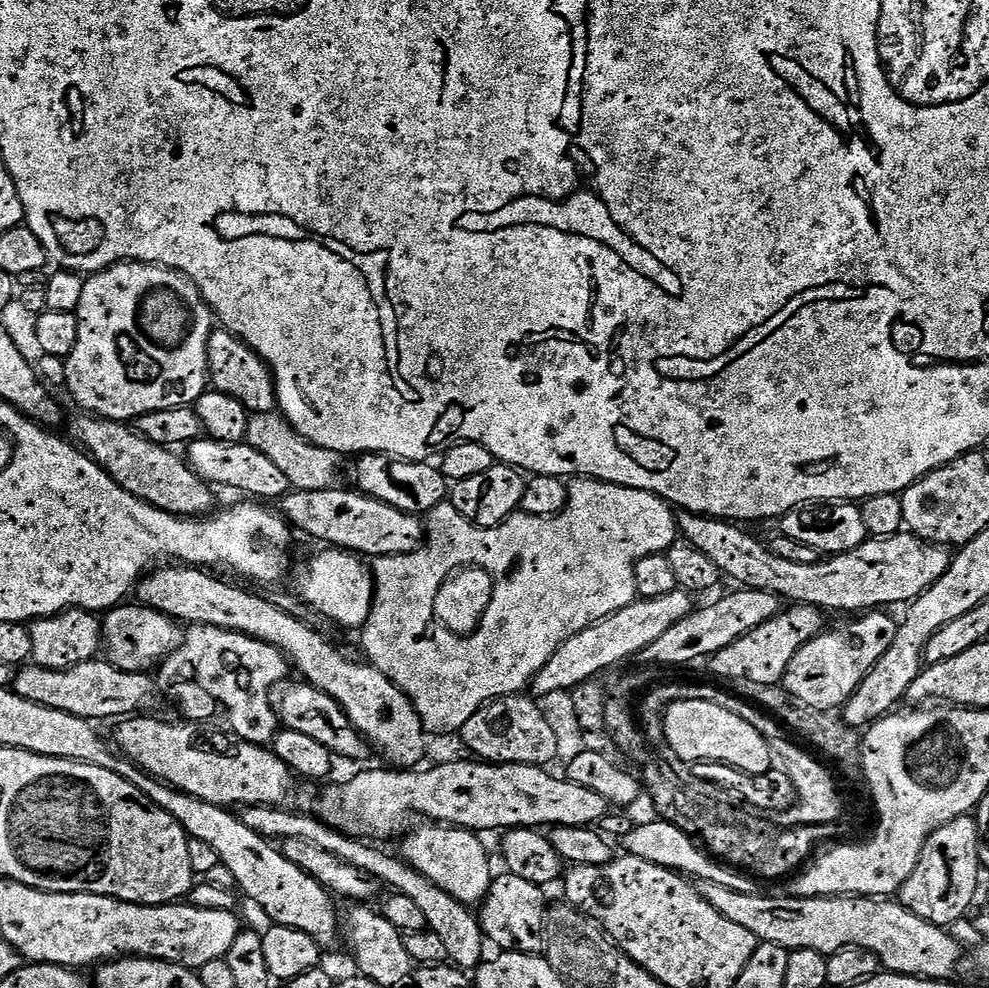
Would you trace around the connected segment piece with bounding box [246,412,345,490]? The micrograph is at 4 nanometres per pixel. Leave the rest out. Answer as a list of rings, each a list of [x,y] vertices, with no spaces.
[[[276,412],[251,413],[248,416],[248,439],[246,442],[254,450],[258,450],[258,454],[266,454],[266,458],[270,458],[270,462],[274,462],[274,466],[279,466],[282,469],[282,474],[286,474],[289,485],[295,490],[330,490],[339,488],[345,483],[344,464],[340,461],[343,460],[341,453],[311,444],[303,434],[292,427],[283,415]]]

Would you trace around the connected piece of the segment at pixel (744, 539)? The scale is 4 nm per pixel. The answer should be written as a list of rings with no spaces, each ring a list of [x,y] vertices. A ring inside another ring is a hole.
[[[681,511],[678,516],[678,532],[681,537],[687,543],[691,544],[693,548],[697,548],[698,550],[702,550],[702,554],[706,554],[706,558],[710,558],[710,562],[714,562],[714,566],[718,566],[720,568],[721,573],[725,577],[728,576],[733,580],[733,585],[739,586],[744,590],[751,590],[754,592],[773,592],[775,596],[779,596],[781,598],[787,598],[789,596],[789,601],[795,602],[797,604],[809,604],[810,606],[814,606],[815,608],[819,608],[821,610],[827,610],[829,613],[832,612],[856,612],[852,614],[860,614],[865,610],[880,610],[885,606],[884,604],[901,604],[901,606],[907,605],[909,602],[913,600],[917,600],[927,588],[932,585],[933,579],[937,576],[943,574],[950,563],[950,556],[943,547],[940,546],[932,546],[925,544],[923,540],[919,540],[917,536],[912,535],[911,532],[904,530],[901,531],[897,536],[890,536],[884,539],[873,539],[869,538],[865,540],[862,546],[858,546],[853,552],[843,552],[841,556],[834,556],[831,558],[821,559],[820,563],[815,564],[814,566],[802,566],[802,562],[790,562],[786,558],[782,558],[779,554],[779,551],[767,548],[766,545],[763,544],[760,540],[755,540],[754,537],[751,536],[748,532],[743,532],[741,525],[736,522],[729,522],[727,520],[718,520],[710,516],[697,516],[695,512],[686,512]]]

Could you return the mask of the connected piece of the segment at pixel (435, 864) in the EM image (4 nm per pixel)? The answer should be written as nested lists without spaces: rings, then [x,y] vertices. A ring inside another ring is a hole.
[[[428,822],[420,828],[409,831],[403,837],[403,860],[414,870],[418,870],[430,882],[434,882],[446,894],[450,894],[455,900],[461,900],[463,904],[476,906],[488,895],[488,889],[492,887],[494,871],[488,861],[488,852],[477,833],[455,826],[445,826],[435,822]]]

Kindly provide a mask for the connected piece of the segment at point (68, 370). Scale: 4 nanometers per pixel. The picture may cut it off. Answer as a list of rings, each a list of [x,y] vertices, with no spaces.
[[[135,262],[113,264],[85,279],[75,311],[78,338],[74,350],[63,361],[68,392],[84,407],[81,409],[85,413],[105,420],[132,422],[151,412],[181,407],[187,392],[189,401],[194,402],[209,387],[208,343],[214,332],[212,311],[203,302],[191,304],[172,285],[172,279],[171,271],[155,264]]]

